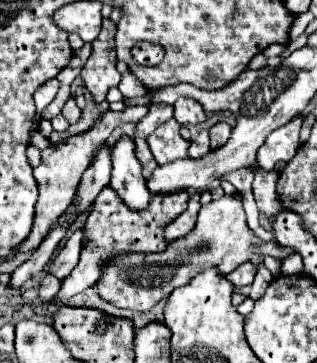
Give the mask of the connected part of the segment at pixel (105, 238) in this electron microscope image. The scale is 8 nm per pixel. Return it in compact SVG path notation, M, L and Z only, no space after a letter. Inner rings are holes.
M105 186L97 194L95 202L91 204L91 212L87 214L87 222L83 228L85 240L83 240L81 260L75 266L75 270L63 280L63 286L61 286L59 294L55 296L55 300L67 300L67 298L75 296L77 292L81 292L89 286L95 286L95 282L99 282L109 260L113 260L121 254L163 252L167 246L167 242L163 238L163 226L167 222L171 222L173 218L177 218L187 208L187 200L189 200L189 194L185 190L171 192L171 194L153 194L151 202L145 210L131 210L111 186Z

